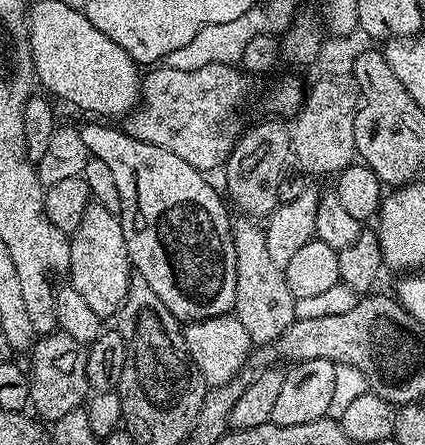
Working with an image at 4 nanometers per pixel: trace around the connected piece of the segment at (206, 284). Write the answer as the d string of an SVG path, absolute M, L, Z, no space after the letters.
M97 120L89 121L93 122L80 127L83 144L87 144L92 157L107 164L112 178L115 179L115 185L119 187L119 217L132 269L145 277L155 296L159 296L159 300L167 304L169 311L178 320L200 320L233 314L237 283L235 244L231 213L225 207L227 202L222 191L217 191L205 179L208 177L202 171L187 164L187 160L180 156L175 156L175 152L167 152L167 148L159 148L159 144L135 140L124 129L117 127L116 130L113 126L100 126L97 123L100 121Z

